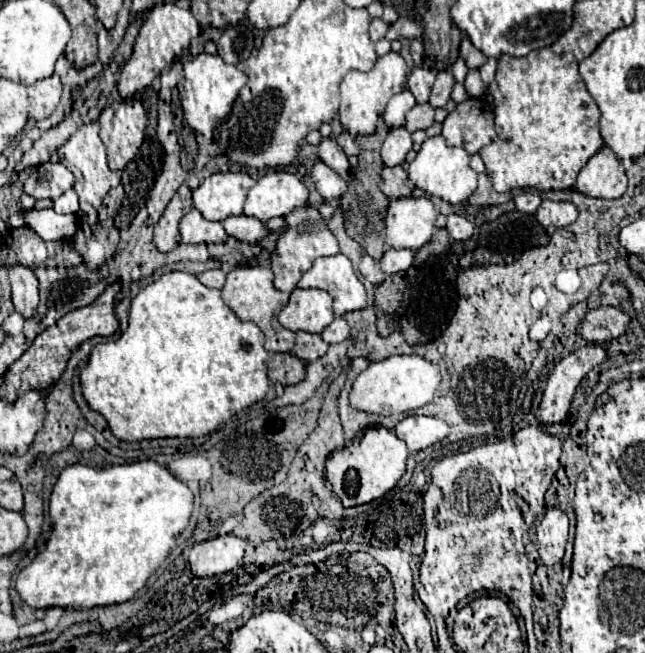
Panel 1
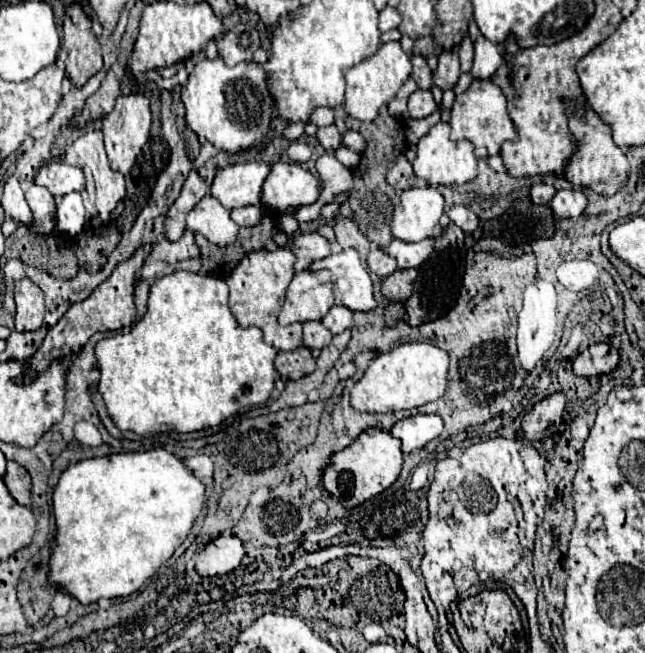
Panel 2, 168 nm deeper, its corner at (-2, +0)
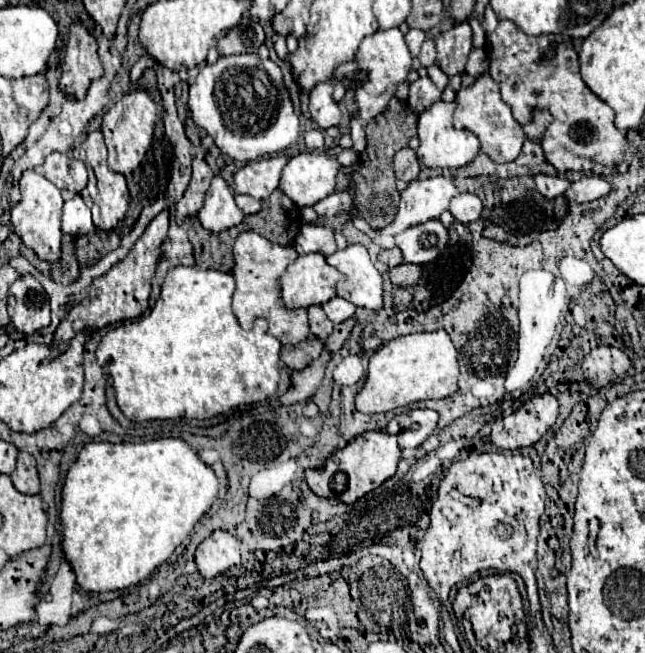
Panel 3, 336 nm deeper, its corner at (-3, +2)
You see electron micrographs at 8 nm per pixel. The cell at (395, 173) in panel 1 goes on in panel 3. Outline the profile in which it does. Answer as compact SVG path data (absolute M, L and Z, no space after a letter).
M409 146L399 150L393 158L393 166L395 166L395 176L397 180L403 180L403 182L413 182L417 180L419 176L419 170L421 170L421 164L417 160L417 154L415 150L411 150Z

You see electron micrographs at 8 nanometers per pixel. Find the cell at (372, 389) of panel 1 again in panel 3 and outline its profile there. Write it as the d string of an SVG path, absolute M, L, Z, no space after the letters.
M445 330L399 336L391 342L385 342L371 356L367 366L367 380L355 398L355 406L359 412L373 414L389 412L419 400L447 398L459 390L457 376L459 376L457 348L453 346Z

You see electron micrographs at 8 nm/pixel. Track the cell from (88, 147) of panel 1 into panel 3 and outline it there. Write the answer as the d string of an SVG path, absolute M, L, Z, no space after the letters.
M99 130L89 132L87 138L83 140L83 144L73 149L73 156L75 159L83 160L87 168L89 182L80 194L82 197L86 197L94 225L101 230L113 230L117 226L117 222L123 220L123 216L127 212L129 192L127 192L125 176L111 172L107 168L107 148L103 142L103 134Z

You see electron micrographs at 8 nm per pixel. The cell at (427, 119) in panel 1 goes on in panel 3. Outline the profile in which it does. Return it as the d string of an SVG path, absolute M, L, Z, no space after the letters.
M423 76L411 84L407 104L415 114L421 114L427 106L431 106L437 100L441 100L441 90L431 82L429 76Z

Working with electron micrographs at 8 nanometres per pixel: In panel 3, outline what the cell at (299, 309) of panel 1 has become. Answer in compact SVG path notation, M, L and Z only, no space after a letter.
M321 252L297 256L281 278L281 296L287 308L325 304L335 296L339 280L343 280L343 274L329 266Z

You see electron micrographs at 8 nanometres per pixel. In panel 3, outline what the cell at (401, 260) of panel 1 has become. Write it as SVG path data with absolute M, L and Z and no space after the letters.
M427 220L427 224L417 224L415 228L407 228L401 234L395 236L395 244L401 248L405 262L411 264L425 264L431 262L439 256L439 252L445 248L447 244L447 228L439 222L439 220Z

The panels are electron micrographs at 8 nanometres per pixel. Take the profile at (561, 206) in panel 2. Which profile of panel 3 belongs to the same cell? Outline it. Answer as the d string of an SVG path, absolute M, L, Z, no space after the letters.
M589 174L589 176L583 176L581 180L573 182L569 186L569 190L565 192L565 196L567 196L567 200L575 200L575 202L591 202L591 200L597 200L597 198L609 194L609 190L611 190L611 186L603 176Z

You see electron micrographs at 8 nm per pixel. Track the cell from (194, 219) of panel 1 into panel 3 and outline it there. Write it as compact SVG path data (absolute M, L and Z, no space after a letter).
M221 176L213 178L211 188L205 196L205 204L197 216L203 224L203 228L207 228L211 232L221 232L231 226L237 226L245 218L245 214L233 200L233 192L231 192L229 184Z

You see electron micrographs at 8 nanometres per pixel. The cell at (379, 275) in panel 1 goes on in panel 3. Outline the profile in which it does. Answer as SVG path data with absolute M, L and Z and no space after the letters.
M393 246L389 250L381 250L379 252L379 260L385 262L389 268L395 268L395 266L403 264L403 254L401 254L401 250L397 246Z

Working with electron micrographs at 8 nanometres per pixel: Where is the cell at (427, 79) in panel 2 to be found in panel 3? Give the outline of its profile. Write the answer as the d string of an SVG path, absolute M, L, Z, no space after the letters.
M425 40L423 46L421 46L421 52L419 52L419 60L425 68L429 68L431 64L435 64L435 42L433 40Z

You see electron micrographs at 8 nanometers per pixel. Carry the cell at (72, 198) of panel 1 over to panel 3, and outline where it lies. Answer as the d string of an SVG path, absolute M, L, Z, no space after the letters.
M75 194L75 198L65 202L63 208L63 232L71 234L73 238L79 238L79 236L87 236L93 230L95 226L91 220L91 210L83 202L83 198Z

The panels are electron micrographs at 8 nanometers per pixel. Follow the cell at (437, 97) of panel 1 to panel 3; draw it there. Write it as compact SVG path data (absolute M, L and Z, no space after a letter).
M457 22L453 28L441 32L441 36L435 40L437 44L437 66L447 74L455 76L465 72L467 56L473 48L473 32L469 22Z

